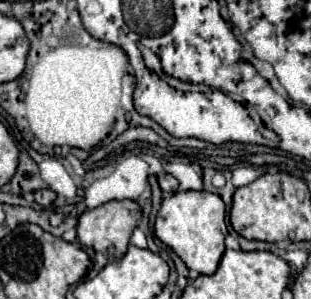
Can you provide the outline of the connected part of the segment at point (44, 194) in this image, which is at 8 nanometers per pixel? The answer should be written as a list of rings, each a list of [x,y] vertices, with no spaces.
[[[46,188],[46,190],[34,192],[34,198],[36,198],[36,204],[40,204],[40,206],[44,206],[44,208],[52,208],[52,204],[54,204],[54,200],[56,200],[56,194]]]

